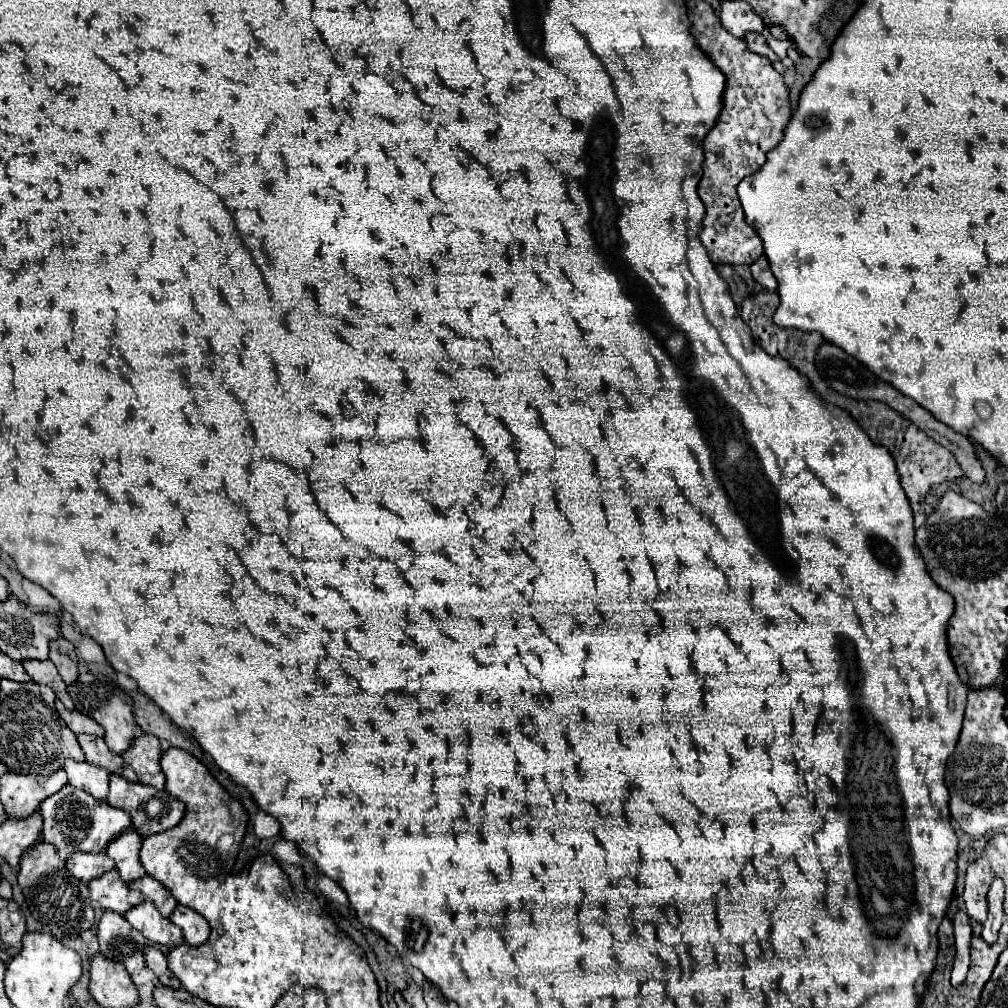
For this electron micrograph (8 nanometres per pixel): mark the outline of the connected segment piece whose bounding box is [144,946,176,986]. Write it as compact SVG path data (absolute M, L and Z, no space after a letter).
M150 946L144 956L146 956L146 966L160 978L160 982L162 982L164 986L172 986L172 984L176 982L176 980L174 980L174 974L172 974L170 968L168 968L166 954L164 954L160 948Z

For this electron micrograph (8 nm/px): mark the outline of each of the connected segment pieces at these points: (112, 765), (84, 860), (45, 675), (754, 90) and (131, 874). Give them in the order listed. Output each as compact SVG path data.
M78 734L78 742L86 754L86 762L100 766L100 768L106 768L110 774L126 776L128 768L124 766L124 760L118 754L110 752L104 738L96 738L90 734Z
M76 852L72 856L68 856L66 860L66 868L82 882L90 882L94 878L104 876L106 872L110 872L114 868L114 862L104 854L84 854L84 852Z
M24 660L22 664L24 664L26 672L32 676L32 680L36 684L44 684L44 686L52 688L56 698L60 698L66 708L70 708L70 710L74 708L74 702L72 702L72 698L66 690L66 684L64 684L64 680L60 678L56 666L50 660L42 660L42 662L40 660Z
M708 2L696 4L696 8L690 12L690 22L690 32L696 38L700 50L710 56L714 66L726 76L724 102L718 122L702 144L704 174L698 184L698 196L706 206L706 216L698 238L714 264L752 264L764 254L764 248L756 230L744 220L736 186L746 174L756 172L764 164L766 150L772 150L782 138L784 126L792 116L788 88L782 80L782 74L772 68L768 58L748 52L742 38L734 38L722 28Z
M128 828L106 848L106 854L116 862L116 870L120 872L120 878L124 882L138 880L146 874L138 858L140 846L142 846L140 834L134 828Z

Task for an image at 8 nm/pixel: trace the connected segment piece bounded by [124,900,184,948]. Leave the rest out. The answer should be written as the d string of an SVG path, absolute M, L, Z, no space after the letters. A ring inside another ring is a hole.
M150 900L128 910L124 918L130 922L132 928L142 932L142 936L152 944L176 948L184 942L182 930L176 924L172 924L168 918L164 918Z

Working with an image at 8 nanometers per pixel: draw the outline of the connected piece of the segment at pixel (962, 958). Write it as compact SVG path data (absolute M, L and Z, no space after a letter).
M958 910L958 914L954 916L954 936L956 936L956 958L954 958L954 970L952 970L952 984L958 986L960 982L964 982L968 964L970 964L972 928L970 928L970 918L964 910Z

